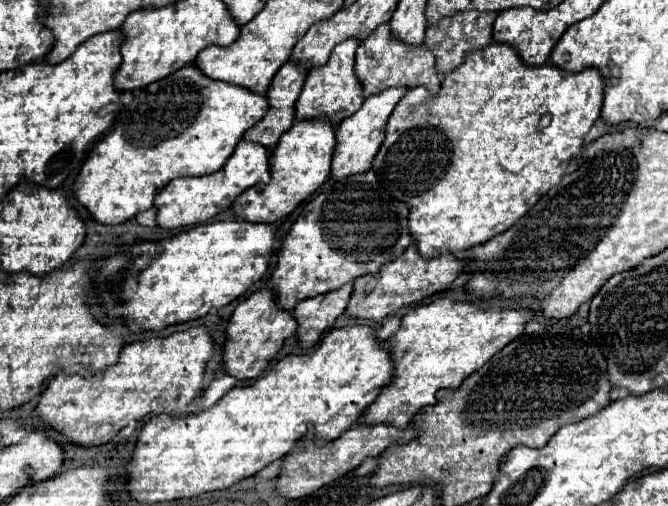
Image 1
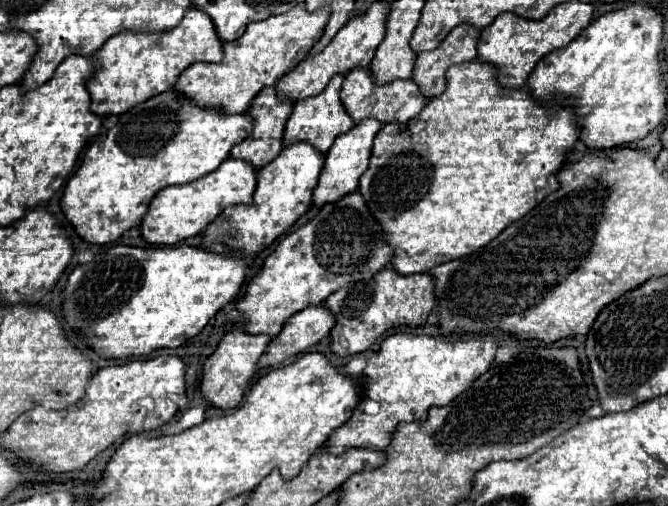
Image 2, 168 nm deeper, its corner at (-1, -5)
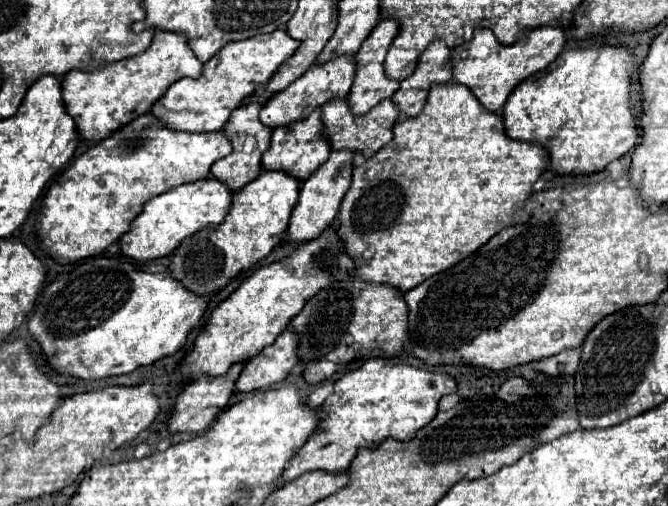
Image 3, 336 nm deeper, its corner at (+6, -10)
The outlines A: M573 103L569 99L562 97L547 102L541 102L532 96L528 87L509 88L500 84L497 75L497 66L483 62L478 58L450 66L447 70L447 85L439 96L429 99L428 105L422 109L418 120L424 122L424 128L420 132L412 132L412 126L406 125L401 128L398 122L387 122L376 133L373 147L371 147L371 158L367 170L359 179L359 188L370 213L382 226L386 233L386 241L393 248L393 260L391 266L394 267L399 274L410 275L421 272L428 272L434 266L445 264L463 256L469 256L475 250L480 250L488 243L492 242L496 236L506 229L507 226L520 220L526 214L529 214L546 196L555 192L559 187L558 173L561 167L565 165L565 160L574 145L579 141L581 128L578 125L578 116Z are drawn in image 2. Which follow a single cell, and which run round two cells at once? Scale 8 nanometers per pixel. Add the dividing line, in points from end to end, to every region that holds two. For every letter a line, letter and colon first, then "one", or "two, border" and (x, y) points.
A: one

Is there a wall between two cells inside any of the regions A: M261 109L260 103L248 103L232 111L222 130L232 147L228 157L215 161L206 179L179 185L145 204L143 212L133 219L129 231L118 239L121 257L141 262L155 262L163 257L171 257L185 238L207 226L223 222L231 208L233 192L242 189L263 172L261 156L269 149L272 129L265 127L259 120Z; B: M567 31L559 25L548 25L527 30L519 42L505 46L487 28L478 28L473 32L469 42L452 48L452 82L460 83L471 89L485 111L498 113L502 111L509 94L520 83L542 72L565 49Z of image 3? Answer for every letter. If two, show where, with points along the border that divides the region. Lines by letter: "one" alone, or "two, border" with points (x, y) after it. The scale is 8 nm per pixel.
A: two, border (210, 176), (222, 182), (232, 192)
B: one

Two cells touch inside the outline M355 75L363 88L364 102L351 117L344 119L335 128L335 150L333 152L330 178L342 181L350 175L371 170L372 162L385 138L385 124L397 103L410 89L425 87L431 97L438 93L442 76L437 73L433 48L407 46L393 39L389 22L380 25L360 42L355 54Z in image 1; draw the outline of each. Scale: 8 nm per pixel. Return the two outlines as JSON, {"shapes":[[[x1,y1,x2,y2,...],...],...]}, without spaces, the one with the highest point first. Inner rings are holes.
{"shapes":[[[389,22,380,25,360,42,355,54,355,75,363,88,363,97,367,99,390,88,406,88,407,90,425,87,431,97,438,93,442,76,437,73,433,48,407,46,393,39]],[[390,88,364,99,363,105,351,117,344,119,335,128,335,150,333,152,330,178,342,181,350,175,371,170,372,162,385,138,385,124,397,103,408,93,406,88]]]}

